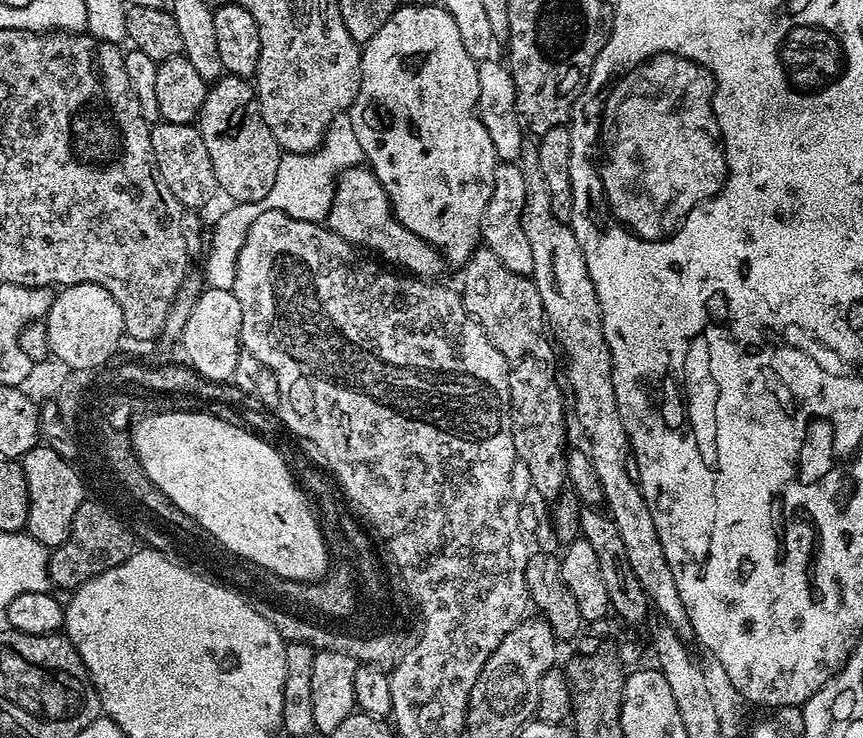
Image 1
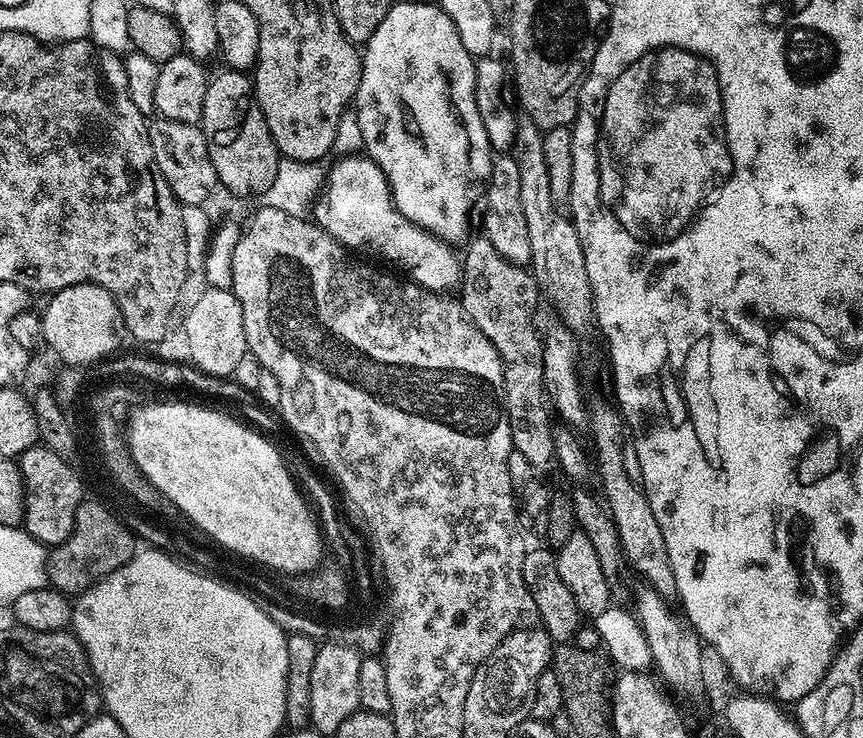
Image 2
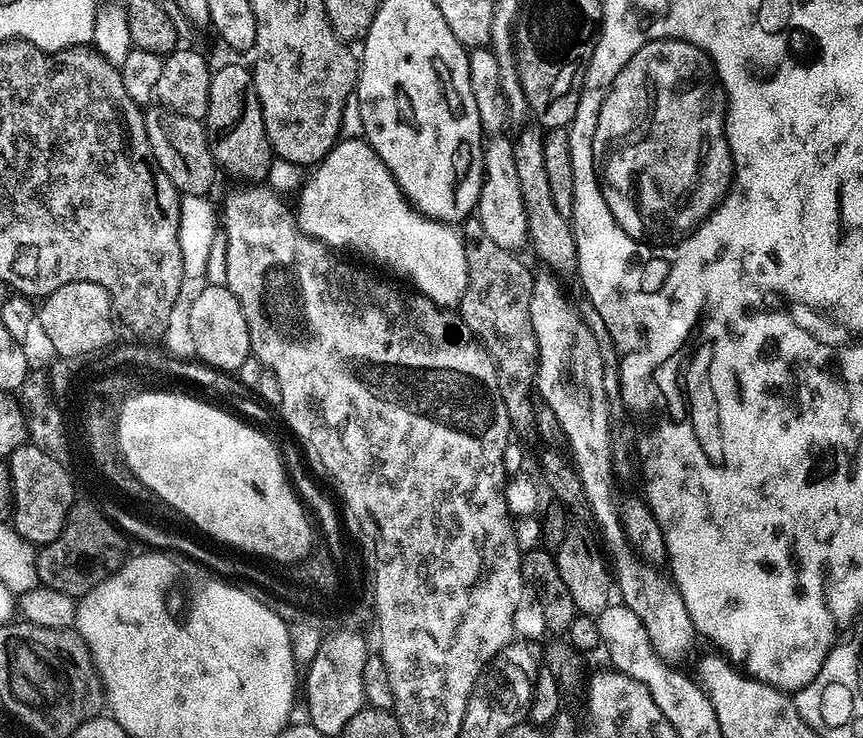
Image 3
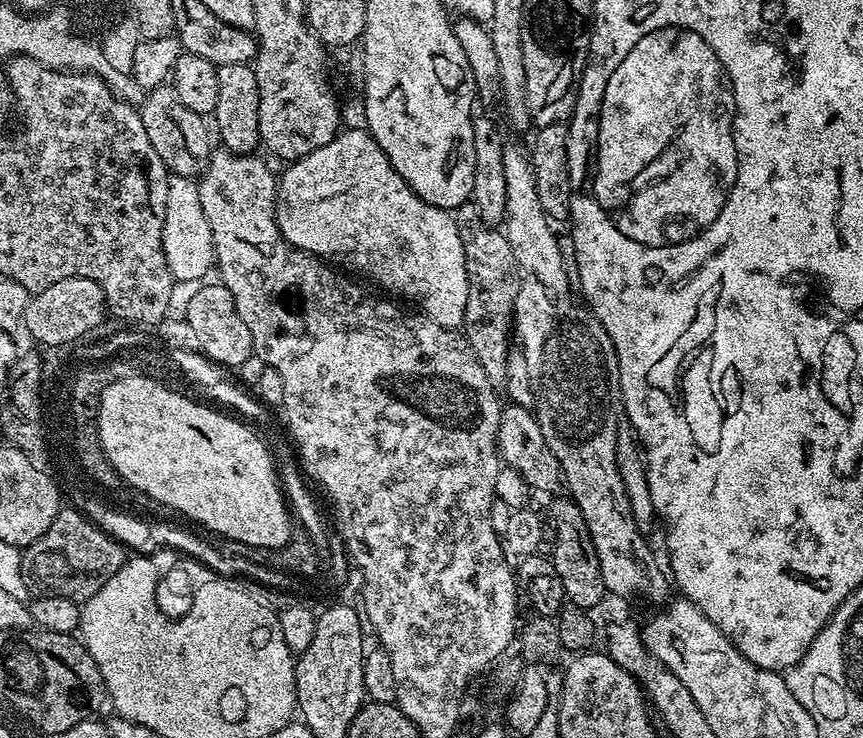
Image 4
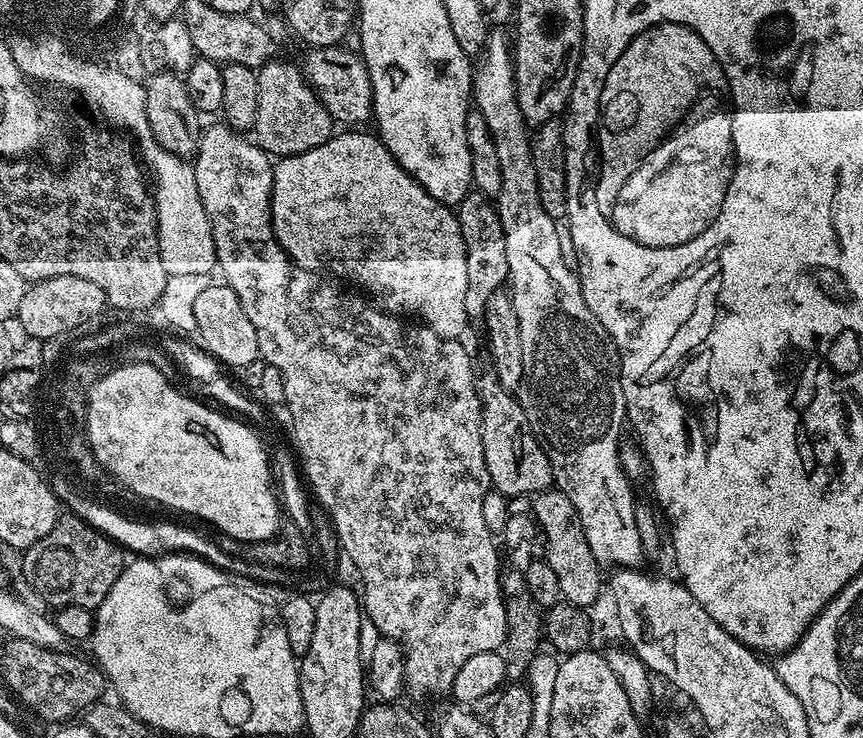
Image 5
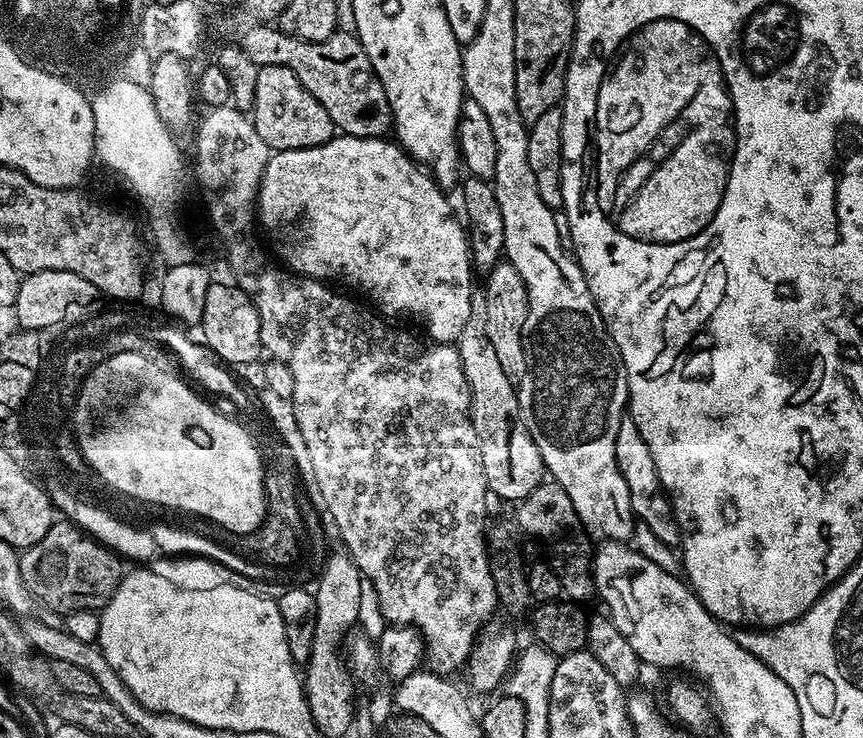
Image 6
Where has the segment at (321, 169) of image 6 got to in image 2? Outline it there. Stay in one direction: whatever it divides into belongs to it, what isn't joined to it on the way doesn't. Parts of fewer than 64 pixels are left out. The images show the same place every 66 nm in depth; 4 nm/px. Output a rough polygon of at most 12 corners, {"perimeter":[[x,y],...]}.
{"perimeter":[[364,154],[326,172],[315,223],[429,292],[462,279],[453,245],[396,208]]}

